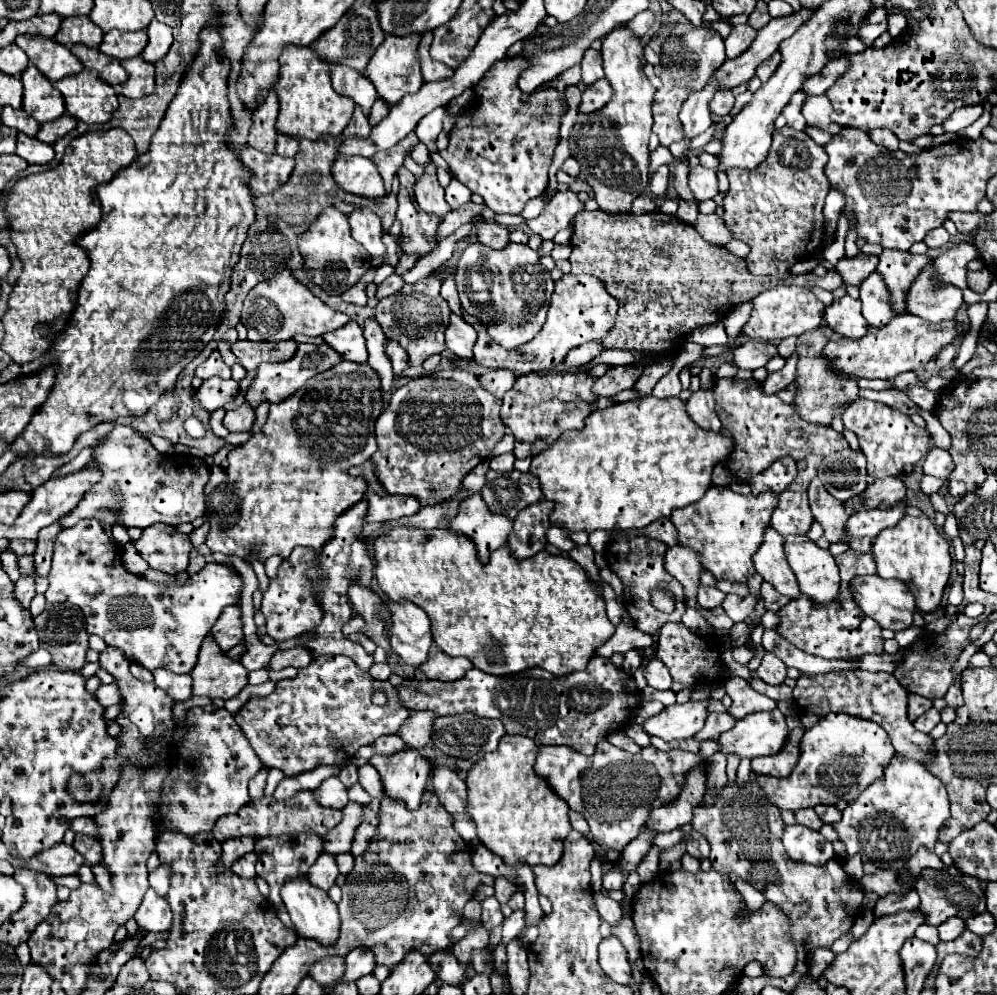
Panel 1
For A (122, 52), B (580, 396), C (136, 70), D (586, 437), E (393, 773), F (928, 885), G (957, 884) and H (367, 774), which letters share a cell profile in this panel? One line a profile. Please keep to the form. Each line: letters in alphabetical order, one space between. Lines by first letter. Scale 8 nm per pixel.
A
B
C
D
E
F G
H

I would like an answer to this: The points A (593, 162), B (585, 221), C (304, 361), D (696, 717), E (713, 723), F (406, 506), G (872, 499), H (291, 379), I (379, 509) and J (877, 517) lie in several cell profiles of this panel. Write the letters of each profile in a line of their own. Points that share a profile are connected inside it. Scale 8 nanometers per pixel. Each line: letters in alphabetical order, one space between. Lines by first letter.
A
B
C H
D
E
F I
G
J

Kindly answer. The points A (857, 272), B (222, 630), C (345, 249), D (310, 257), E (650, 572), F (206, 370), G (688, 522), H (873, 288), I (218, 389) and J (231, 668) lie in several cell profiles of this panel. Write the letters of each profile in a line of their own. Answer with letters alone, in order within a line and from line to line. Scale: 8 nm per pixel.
A
B
C D
E
F
G
H
I
J

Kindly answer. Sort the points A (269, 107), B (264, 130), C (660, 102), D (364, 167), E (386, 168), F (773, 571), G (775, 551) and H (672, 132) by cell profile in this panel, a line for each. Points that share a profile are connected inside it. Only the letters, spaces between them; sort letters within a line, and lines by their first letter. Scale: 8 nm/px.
A B
C H
D
E
F G

